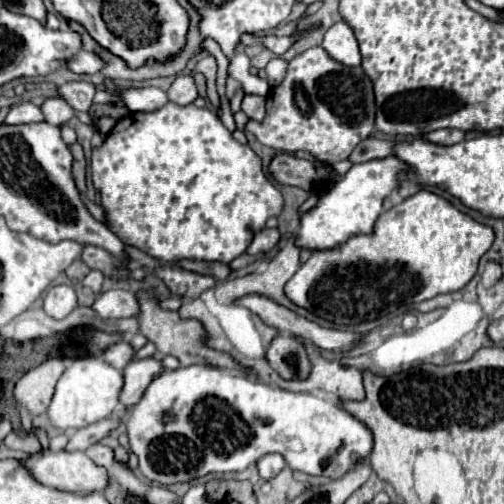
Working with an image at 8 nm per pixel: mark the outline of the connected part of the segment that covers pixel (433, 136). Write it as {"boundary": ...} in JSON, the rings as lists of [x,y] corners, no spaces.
{"boundary":[[[437,129],[437,131],[427,133],[427,139],[433,143],[439,143],[439,145],[455,145],[455,143],[465,139],[465,131],[461,131],[461,129]]]}

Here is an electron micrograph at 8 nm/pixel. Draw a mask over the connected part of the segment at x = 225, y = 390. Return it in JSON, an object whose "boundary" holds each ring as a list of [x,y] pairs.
{"boundary":[[[207,365],[163,369],[157,377],[153,377],[139,403],[127,415],[125,427],[129,447],[139,459],[141,473],[157,485],[191,481],[207,473],[245,471],[267,453],[283,455],[293,471],[339,479],[351,471],[357,461],[367,461],[373,451],[373,433],[369,427],[365,427],[365,423],[355,419],[337,403],[325,401],[313,393],[293,393],[251,381],[243,375],[229,375],[209,369]]]}

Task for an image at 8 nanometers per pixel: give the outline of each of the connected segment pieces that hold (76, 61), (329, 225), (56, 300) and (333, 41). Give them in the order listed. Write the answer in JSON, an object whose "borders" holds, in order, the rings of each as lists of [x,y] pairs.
{"borders":[[[[85,49],[77,51],[77,55],[73,55],[73,59],[69,59],[69,63],[65,63],[65,67],[73,73],[79,73],[79,75],[93,75],[93,73],[99,73],[103,69],[103,61],[101,57],[97,57],[95,53],[89,53]]],[[[389,155],[385,159],[375,159],[375,161],[353,165],[341,177],[341,181],[337,181],[331,187],[331,191],[327,189],[321,195],[319,203],[313,209],[303,213],[301,225],[299,225],[299,231],[295,237],[295,245],[299,249],[325,251],[325,249],[341,247],[341,243],[345,243],[353,235],[373,233],[373,223],[377,221],[377,217],[381,213],[383,199],[393,189],[397,189],[403,181],[407,181],[411,177],[413,175],[409,175],[409,169],[393,155]]],[[[55,285],[45,293],[45,313],[53,319],[65,319],[77,307],[77,295],[71,285]]],[[[345,21],[335,23],[323,39],[323,49],[329,53],[331,59],[337,59],[339,63],[345,63],[349,67],[357,67],[361,63],[361,53],[357,39],[351,31],[351,27]]]]}

